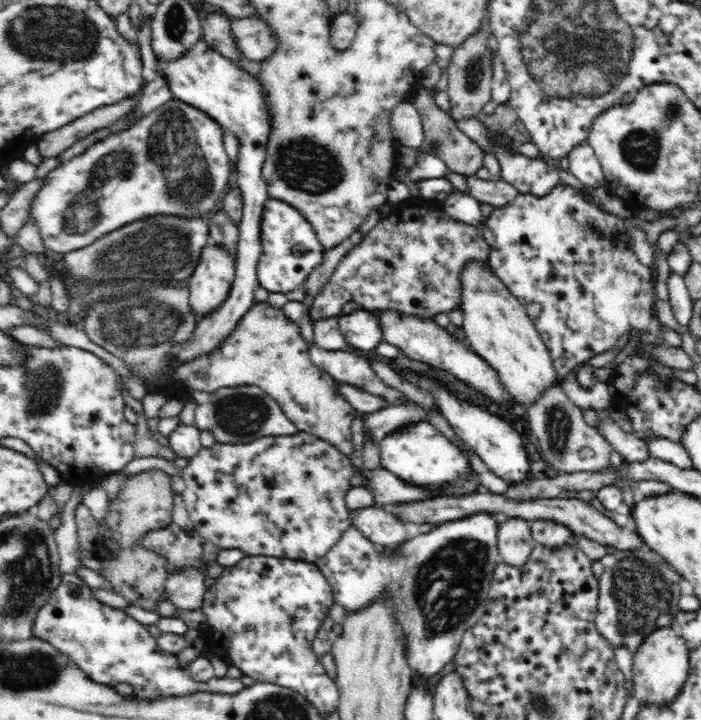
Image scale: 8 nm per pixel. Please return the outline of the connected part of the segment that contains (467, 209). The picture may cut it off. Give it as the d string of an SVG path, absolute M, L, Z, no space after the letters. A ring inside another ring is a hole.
M458 191L441 197L443 211L452 218L476 228L482 224L480 203L465 191Z

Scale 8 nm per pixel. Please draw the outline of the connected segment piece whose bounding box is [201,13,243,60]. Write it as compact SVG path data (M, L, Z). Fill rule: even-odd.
M210 13L206 20L201 22L202 37L212 50L228 57L230 60L242 59L243 56L236 48L234 37L231 33L230 17L218 13Z

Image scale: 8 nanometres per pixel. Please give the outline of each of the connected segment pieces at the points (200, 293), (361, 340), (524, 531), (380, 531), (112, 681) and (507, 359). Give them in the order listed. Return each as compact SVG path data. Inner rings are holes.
M206 245L189 276L189 302L199 317L226 302L235 275L235 260L222 245Z
M354 311L350 314L338 316L340 331L349 349L365 354L374 350L377 344L384 341L380 318L370 311Z
M508 517L498 525L497 549L502 562L521 567L536 545L526 519Z
M377 504L350 510L352 526L357 528L366 540L386 548L400 546L406 541L406 529L396 515L386 512Z
M64 574L56 590L50 595L44 606L35 614L33 620L33 636L41 638L55 646L60 652L68 655L70 660L78 665L90 679L104 685L114 687L122 696L134 694L138 699L148 700L182 696L198 692L198 690L210 690L210 692L222 692L222 694L234 694L242 690L244 684L240 679L230 677L212 677L207 681L194 681L188 673L188 669L182 669L175 654L165 653L159 649L157 640L150 635L145 624L138 619L130 617L122 609L117 609L99 602L92 594L94 589L88 587L76 574Z
M468 261L461 270L462 313L465 343L484 358L499 375L500 383L518 404L533 403L550 385L558 383L558 375L549 350L534 327L525 307L482 261Z

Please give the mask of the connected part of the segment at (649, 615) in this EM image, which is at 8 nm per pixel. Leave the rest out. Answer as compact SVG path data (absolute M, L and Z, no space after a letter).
M646 543L637 549L616 549L600 561L604 571L599 578L596 629L612 648L624 645L634 654L646 635L656 628L672 626L674 617L681 611L678 607L681 576Z

